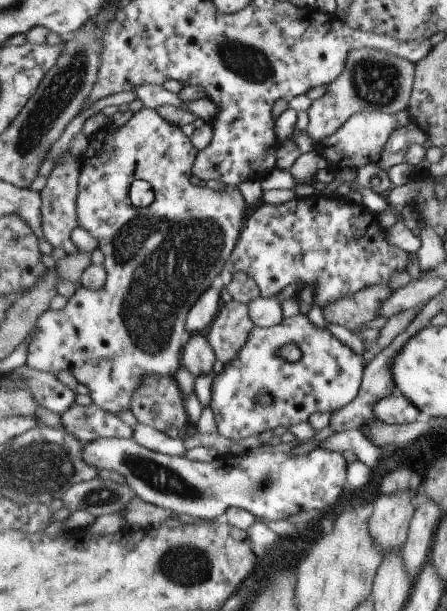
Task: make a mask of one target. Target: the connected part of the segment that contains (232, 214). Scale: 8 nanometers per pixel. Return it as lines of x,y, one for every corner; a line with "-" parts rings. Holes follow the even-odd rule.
143,106
141,109
138,110
136,114
133,114
132,119
129,120
125,126
117,127
114,129
113,127
110,127
109,125
104,126
102,129
99,129
97,133
93,133
91,136
91,139
89,139
88,146
86,148
86,151
82,154
81,157
81,167
83,168
80,172
80,179
78,184
78,221
79,224
85,229
91,232
95,238
99,241
100,244
100,250
104,254
104,262
105,268
108,272
108,277
106,280
106,283
99,289
89,289
85,286
77,287
75,294
67,300
67,304
62,309
57,310
51,310
49,309
47,313
42,314
40,316
40,320
36,324
35,332
32,332
32,341
30,342
30,353
27,356
27,364
29,366
35,367
36,369
42,370
42,371
51,371
52,373
55,373
58,375
59,373
64,373
65,371
73,373
75,375
75,378
81,383
84,384
89,388
89,395
91,396
91,399
95,404
98,404
103,410
106,410
107,412
113,413
113,414
119,414
122,410
129,409
130,410
130,402
132,401
132,392
144,381
145,377
152,377
153,375
159,375
159,376
175,376
175,372
179,370
179,366
182,365
183,362
183,350
184,346
186,345
186,342
189,340
190,334
188,332
187,328
187,320
188,320
188,314
189,311
193,308
193,306
196,305
196,302
201,298
201,295
209,288
211,287
211,284
213,284
213,280
217,278
217,276
221,276
223,273
223,270
226,268
226,262
228,261
228,258
232,256
232,252
235,250
236,246
239,244
239,240
244,232
244,226
247,222
247,218
250,212
250,209
248,208
248,202
246,201
246,198
243,198
243,194
241,194
241,190
237,188
236,185
229,185
224,190
212,190
211,188
207,187
198,187
197,185
193,185
193,182
191,182
191,175
193,174
192,170
195,166
195,158
197,158
197,154
199,154
199,151
197,148
195,148
195,145
192,143
191,137
188,137
184,132
182,127
179,127
179,125
175,125
171,122
167,122
163,116
159,116
157,114
157,110
150,109
145,106
-
143,179
146,181
149,181
155,189
156,197
155,202
153,204
150,204
147,208
137,208
133,202
131,202
131,189
133,186
133,183
136,180

